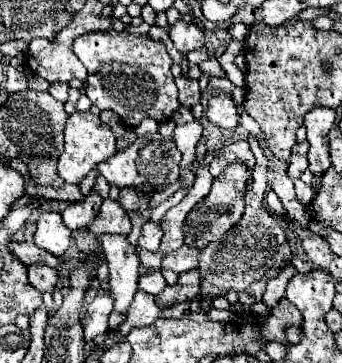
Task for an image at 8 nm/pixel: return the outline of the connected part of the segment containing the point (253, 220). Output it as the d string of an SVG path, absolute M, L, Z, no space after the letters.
M249 136L249 146L254 154L256 164L253 172L253 186L249 188L245 202L245 214L243 220L239 224L235 224L235 228L231 228L231 232L227 236L223 236L223 240L211 242L207 244L207 248L199 254L199 274L201 274L201 292L199 298L217 298L217 296L227 296L227 292L243 292L249 284L261 280L269 268L281 268L287 264L287 260L291 258L291 246L289 246L289 238L287 238L287 230L281 224L283 220L275 220L275 216L271 216L273 212L267 210L265 204L265 193L267 190L267 165L268 159L257 138Z

